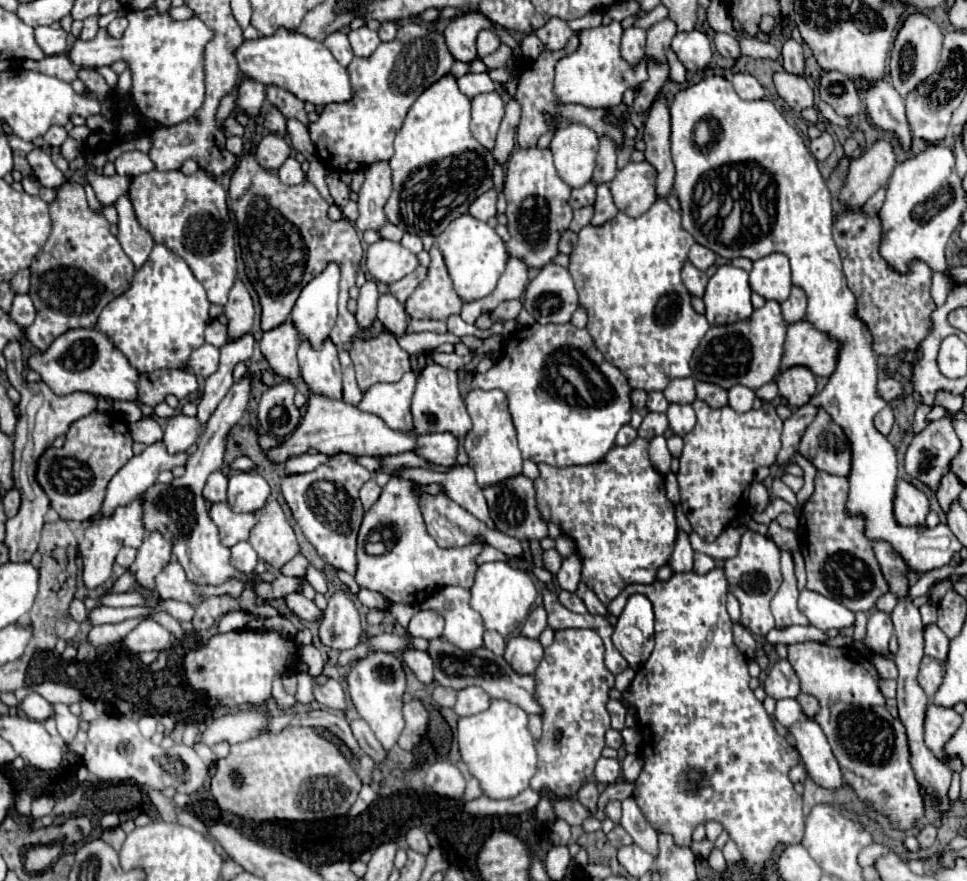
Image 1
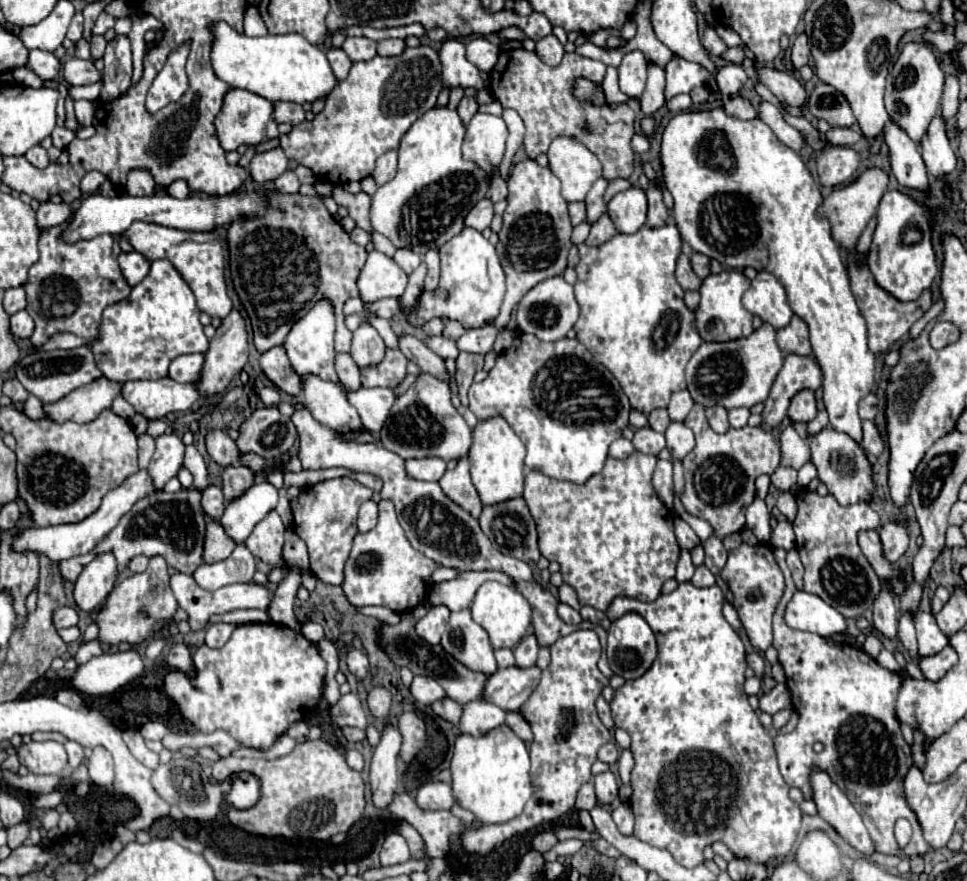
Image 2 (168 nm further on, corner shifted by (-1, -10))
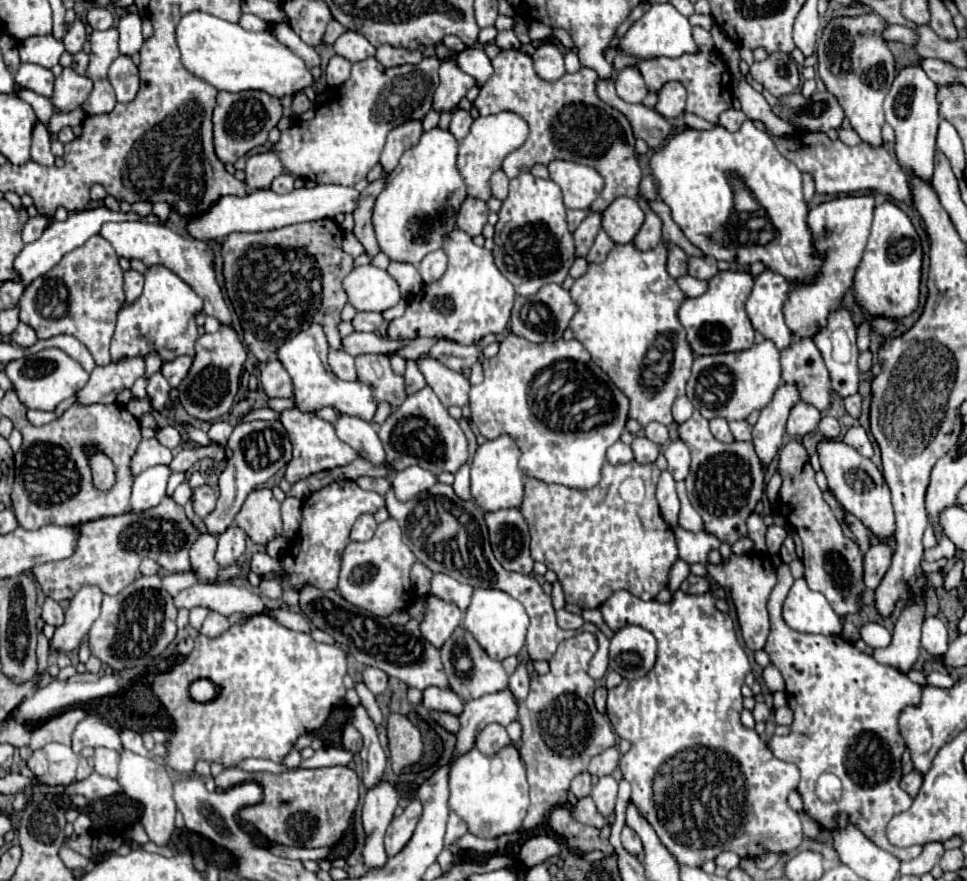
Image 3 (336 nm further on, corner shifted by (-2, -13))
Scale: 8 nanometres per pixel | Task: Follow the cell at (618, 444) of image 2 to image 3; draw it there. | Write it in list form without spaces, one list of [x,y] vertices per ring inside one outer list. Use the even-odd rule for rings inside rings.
[[[622,441],[614,443],[614,445],[608,449],[608,461],[610,461],[612,465],[616,465],[616,463],[628,463],[628,461],[632,461],[632,459],[634,459],[634,455],[632,455],[630,445],[624,445]]]

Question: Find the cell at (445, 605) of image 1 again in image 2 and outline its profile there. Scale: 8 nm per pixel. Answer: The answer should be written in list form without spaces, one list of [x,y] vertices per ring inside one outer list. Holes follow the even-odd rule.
[[[469,610],[451,614],[449,628],[445,628],[441,638],[441,646],[447,654],[473,672],[487,676],[497,672],[497,660],[493,656],[489,636],[477,622],[473,622]]]

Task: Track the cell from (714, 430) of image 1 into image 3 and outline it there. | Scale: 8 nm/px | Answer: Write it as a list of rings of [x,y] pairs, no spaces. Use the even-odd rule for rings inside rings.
[[[698,411],[680,425],[680,439],[690,447],[692,465],[686,477],[686,489],[692,507],[704,519],[704,529],[720,541],[734,543],[746,535],[746,519],[764,493],[764,465],[754,451],[752,441],[720,443],[708,429],[708,419]]]

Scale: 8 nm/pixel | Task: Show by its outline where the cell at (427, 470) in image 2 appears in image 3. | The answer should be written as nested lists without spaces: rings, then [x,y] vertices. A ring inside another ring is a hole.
[[[418,465],[398,471],[392,479],[392,487],[400,501],[408,501],[416,497],[418,493],[430,489],[434,483],[438,483],[438,475],[430,473],[428,469],[418,469]]]

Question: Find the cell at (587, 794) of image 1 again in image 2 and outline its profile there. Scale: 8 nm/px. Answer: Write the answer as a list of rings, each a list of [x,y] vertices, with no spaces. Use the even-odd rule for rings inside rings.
[[[587,782],[579,788],[577,792],[577,808],[579,810],[591,810],[593,806],[597,804],[597,796],[595,796],[595,790],[593,790],[593,782]]]

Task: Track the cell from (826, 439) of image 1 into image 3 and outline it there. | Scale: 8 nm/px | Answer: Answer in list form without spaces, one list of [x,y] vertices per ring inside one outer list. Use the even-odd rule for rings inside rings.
[[[822,439],[818,443],[818,457],[828,479],[828,489],[842,509],[858,517],[880,539],[888,539],[894,533],[894,511],[890,503],[890,489],[878,467],[840,439]]]

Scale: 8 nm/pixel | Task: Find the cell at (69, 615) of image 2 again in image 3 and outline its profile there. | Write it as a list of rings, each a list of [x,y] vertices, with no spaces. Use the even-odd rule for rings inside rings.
[[[46,599],[46,603],[42,605],[42,613],[40,613],[40,617],[44,619],[44,623],[58,627],[58,625],[62,625],[62,621],[64,621],[64,609],[60,607],[58,601],[54,601],[54,599]]]

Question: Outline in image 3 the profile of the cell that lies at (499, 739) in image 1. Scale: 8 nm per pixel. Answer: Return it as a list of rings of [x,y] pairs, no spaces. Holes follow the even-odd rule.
[[[506,745],[490,757],[486,757],[478,749],[470,749],[470,753],[456,757],[450,765],[448,805],[468,823],[470,833],[484,839],[520,829],[528,809],[528,783],[526,767],[518,749],[514,745]]]

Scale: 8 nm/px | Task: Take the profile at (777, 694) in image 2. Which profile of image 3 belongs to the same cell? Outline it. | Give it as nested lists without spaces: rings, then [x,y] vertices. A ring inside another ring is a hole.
[[[756,703],[756,707],[754,707],[754,719],[756,721],[764,721],[764,723],[768,723],[768,721],[772,721],[772,713],[774,713],[774,709],[772,707],[768,707],[766,703]]]

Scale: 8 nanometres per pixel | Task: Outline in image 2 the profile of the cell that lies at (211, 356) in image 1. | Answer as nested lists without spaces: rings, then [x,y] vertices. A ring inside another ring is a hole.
[[[183,354],[177,356],[169,366],[169,378],[175,382],[195,382],[201,372],[205,356],[203,354]]]

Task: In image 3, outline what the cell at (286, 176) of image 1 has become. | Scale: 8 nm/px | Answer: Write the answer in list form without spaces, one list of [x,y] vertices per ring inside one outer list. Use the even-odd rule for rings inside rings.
[[[282,173],[280,177],[276,177],[270,185],[272,191],[276,193],[290,193],[294,189],[294,177],[290,173]]]

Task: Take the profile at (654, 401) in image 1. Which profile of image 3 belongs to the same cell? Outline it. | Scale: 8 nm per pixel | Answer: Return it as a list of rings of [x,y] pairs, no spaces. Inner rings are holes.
[[[656,421],[648,423],[648,425],[644,427],[644,433],[646,433],[648,439],[652,439],[652,441],[658,443],[658,445],[666,445],[666,443],[668,443],[668,427],[662,425],[662,423],[656,423]]]

